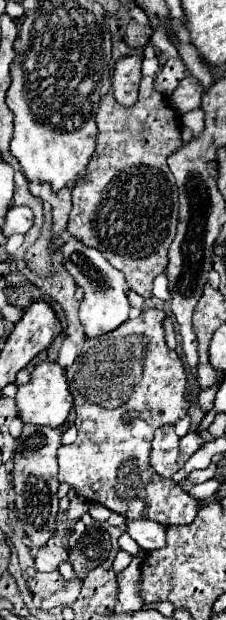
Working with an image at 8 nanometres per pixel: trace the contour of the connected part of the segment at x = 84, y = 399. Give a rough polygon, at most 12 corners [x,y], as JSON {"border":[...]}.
{"border":[[165,313],[87,339],[67,369],[59,481],[125,519],[201,501],[151,469],[189,411]]}

